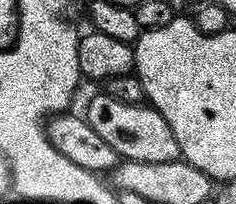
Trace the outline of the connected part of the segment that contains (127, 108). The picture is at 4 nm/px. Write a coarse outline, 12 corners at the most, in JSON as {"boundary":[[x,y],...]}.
{"boundary":[[105,91],[85,118],[119,153],[141,163],[180,156],[169,123],[150,104]]}

